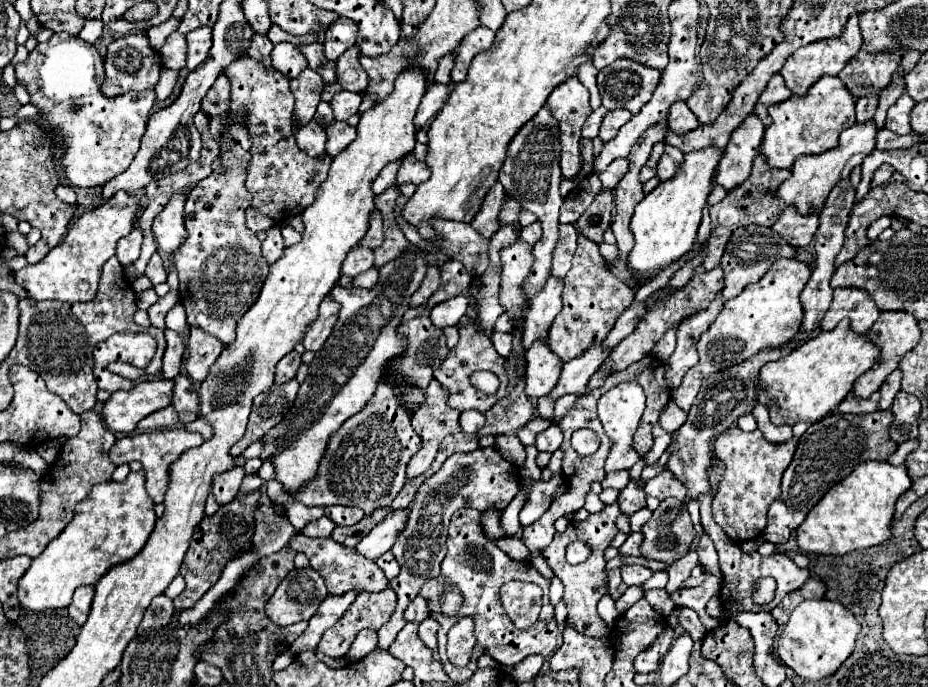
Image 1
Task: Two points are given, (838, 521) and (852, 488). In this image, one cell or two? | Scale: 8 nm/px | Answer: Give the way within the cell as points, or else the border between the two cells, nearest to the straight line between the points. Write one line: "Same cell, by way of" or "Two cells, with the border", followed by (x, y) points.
Same cell, by way of (849, 505)

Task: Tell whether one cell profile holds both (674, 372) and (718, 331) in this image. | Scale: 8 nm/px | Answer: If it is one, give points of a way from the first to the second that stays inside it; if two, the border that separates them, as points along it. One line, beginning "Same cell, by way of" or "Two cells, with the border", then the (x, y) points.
Two cells, with the border (671, 391), (679, 388), (689, 368), (695, 366), (699, 361), (697, 342), (701, 334), (709, 329), (709, 326), (723, 309), (724, 301)

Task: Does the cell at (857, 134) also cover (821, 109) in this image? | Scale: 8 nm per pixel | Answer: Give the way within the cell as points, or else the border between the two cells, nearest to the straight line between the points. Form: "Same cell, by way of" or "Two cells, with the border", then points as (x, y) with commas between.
Two cells, with the border (791, 169), (800, 157), (821, 155), (823, 152), (838, 146), (841, 132), (850, 128), (850, 125), (855, 124), (856, 121)

